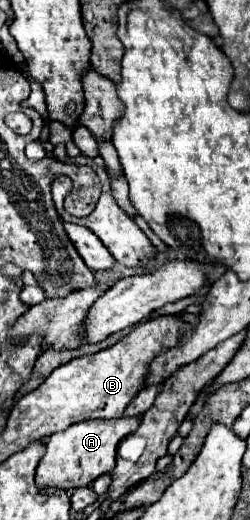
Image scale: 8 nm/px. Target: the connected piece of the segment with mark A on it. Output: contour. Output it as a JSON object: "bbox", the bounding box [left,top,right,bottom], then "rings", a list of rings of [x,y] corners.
{"bbox":[36,416,140,490],"rings":[[[122,416],[112,420],[84,420],[72,424],[62,432],[54,432],[46,438],[46,454],[36,470],[36,484],[56,486],[62,490],[74,490],[78,486],[92,484],[98,476],[114,470],[116,448],[122,438],[132,434],[140,426],[140,416]]]}

